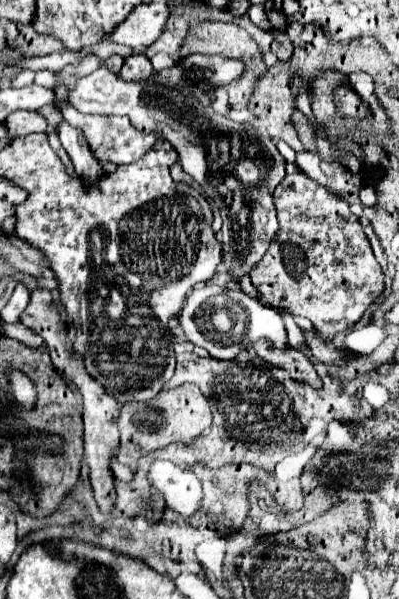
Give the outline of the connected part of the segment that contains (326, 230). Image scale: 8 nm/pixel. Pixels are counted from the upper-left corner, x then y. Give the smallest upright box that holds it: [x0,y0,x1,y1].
[251,169,383,339]

